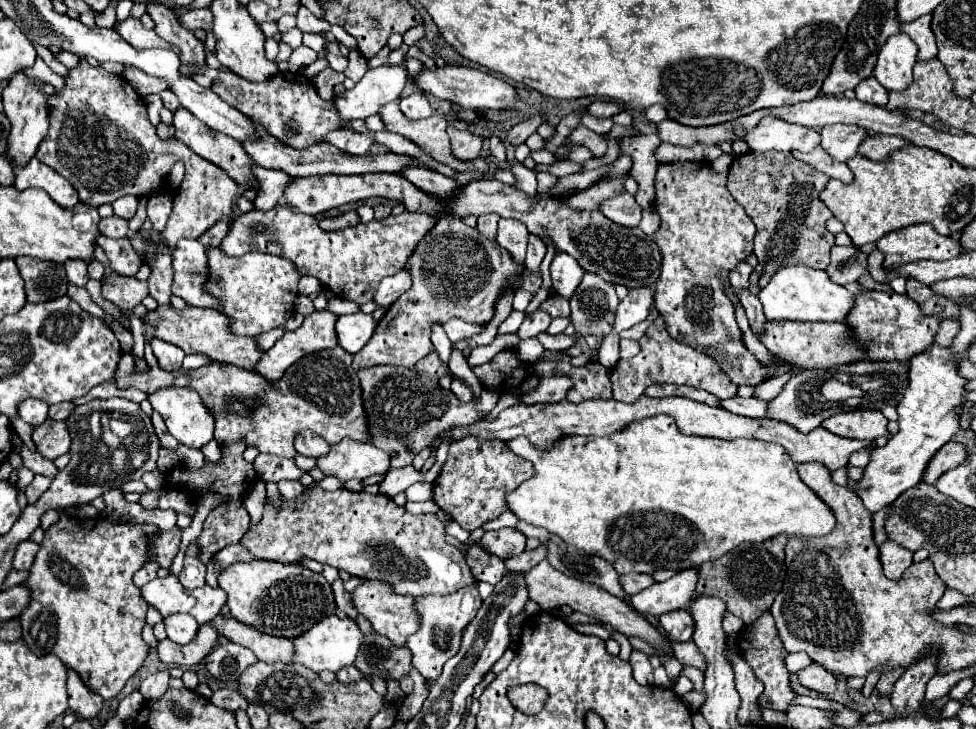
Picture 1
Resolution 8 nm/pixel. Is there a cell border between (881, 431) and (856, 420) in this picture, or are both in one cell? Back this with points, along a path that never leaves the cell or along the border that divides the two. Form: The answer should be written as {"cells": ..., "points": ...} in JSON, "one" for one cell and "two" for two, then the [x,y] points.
{"cells":"one","points":[[866,431]]}

